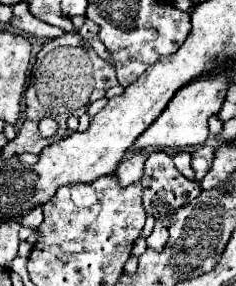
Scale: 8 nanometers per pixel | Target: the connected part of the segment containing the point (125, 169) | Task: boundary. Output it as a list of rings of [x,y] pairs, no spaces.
[[[133,153],[127,159],[123,159],[121,165],[115,171],[115,175],[121,181],[121,185],[131,185],[131,183],[139,181],[141,175],[143,175],[143,163],[145,163],[143,153]]]

